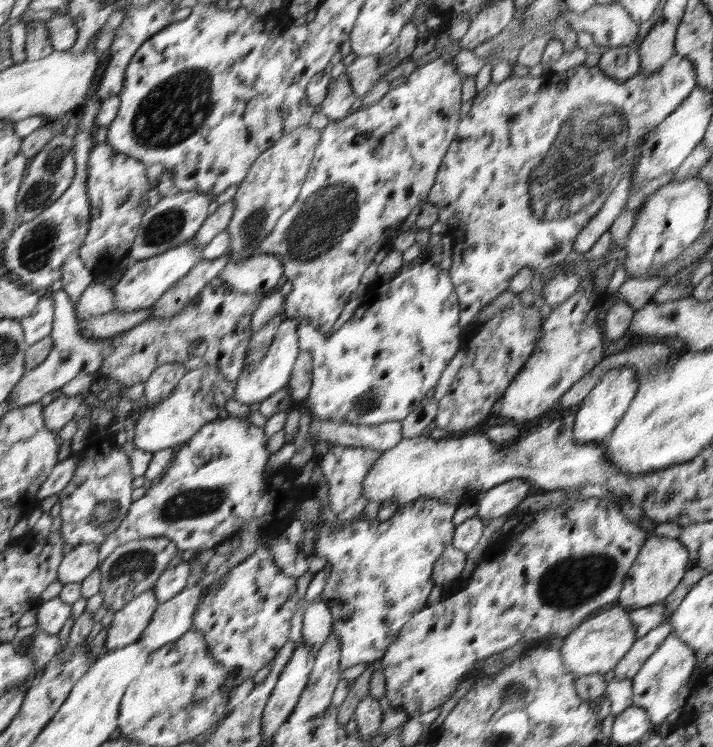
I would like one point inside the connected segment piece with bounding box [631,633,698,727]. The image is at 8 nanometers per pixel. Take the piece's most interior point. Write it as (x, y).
(661, 685)

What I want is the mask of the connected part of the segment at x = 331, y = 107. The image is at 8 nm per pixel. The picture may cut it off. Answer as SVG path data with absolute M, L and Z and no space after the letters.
M346 73L331 79L327 95L320 104L320 112L330 121L346 119L353 112L362 108L362 101L355 95L351 87L349 76Z

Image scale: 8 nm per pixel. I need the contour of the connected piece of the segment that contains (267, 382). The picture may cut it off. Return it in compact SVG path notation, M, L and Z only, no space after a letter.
M286 318L277 328L274 340L264 358L254 368L245 370L237 378L235 399L238 402L255 408L257 404L289 384L290 374L293 374L292 368L295 368L294 360L299 358L298 352L301 351L298 348L298 335L296 334L296 320Z

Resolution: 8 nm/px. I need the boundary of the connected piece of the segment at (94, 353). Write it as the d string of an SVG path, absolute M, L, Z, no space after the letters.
M66 290L53 292L55 305L55 327L53 337L56 339L56 346L51 355L34 370L27 371L22 382L18 384L15 391L11 394L11 407L27 407L31 404L40 403L40 400L50 394L50 392L59 393L61 388L70 384L76 376L82 372L97 376L107 362L108 355L111 355L111 344L114 340L88 338L81 333L80 320L75 310L75 304L72 303L72 297Z

